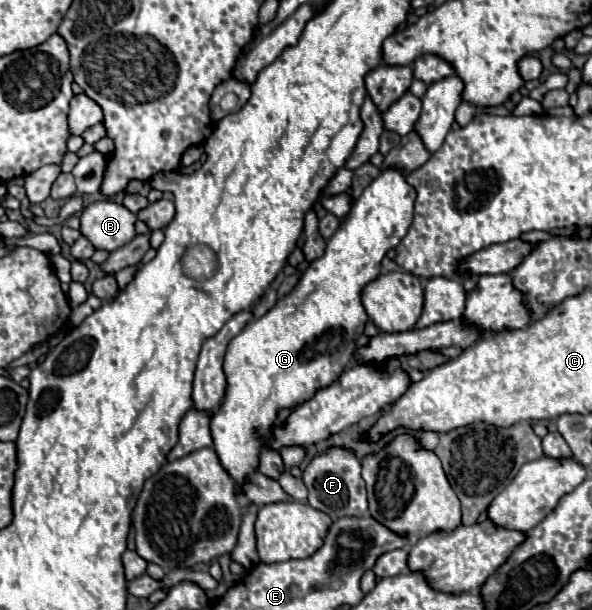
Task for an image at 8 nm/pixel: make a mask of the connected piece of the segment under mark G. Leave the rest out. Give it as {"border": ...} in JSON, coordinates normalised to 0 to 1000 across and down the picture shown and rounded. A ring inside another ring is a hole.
{"border":[[[645,280],[595,336],[581,366],[554,395],[551,415],[520,434],[503,467],[483,487],[470,490],[470,497],[449,516],[419,526],[416,536],[385,562],[378,589],[382,644],[372,667],[361,674],[361,684],[355,684],[355,707],[368,752],[382,775],[389,775],[402,802],[409,798],[409,789],[416,789],[416,782],[436,766],[436,749],[449,733],[449,716],[456,716],[456,703],[463,703],[470,674],[497,670],[510,664],[510,657],[530,651],[537,638],[561,631],[564,618],[574,618],[595,592],[601,556],[615,546],[615,533],[622,526],[615,500],[608,493],[608,480],[625,461],[642,451],[642,428],[649,425],[655,408],[666,408],[686,385],[696,366],[699,326],[703,313],[686,300],[679,280]]]}

